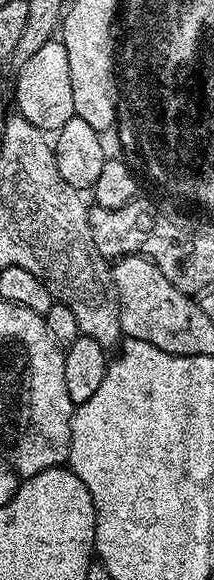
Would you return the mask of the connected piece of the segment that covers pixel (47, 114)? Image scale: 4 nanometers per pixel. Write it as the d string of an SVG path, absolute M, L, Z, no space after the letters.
M54 38L47 46L39 46L27 62L20 65L17 71L17 108L16 111L31 126L40 132L56 134L73 116L71 102L71 69L67 67L67 50L60 39Z

